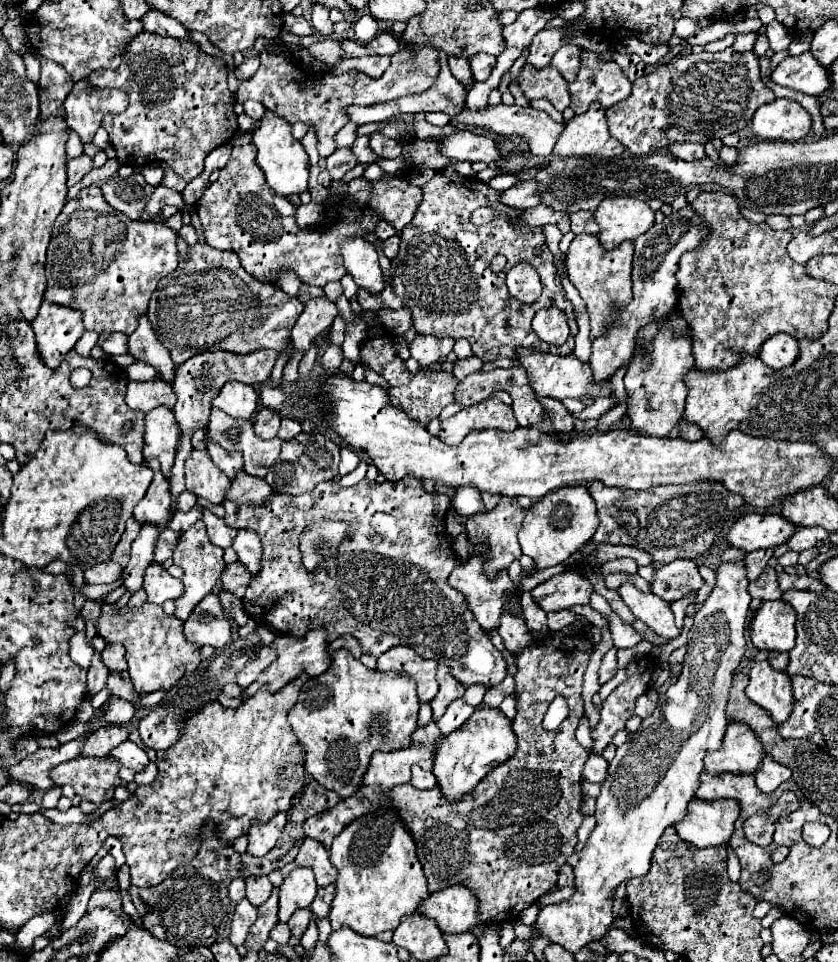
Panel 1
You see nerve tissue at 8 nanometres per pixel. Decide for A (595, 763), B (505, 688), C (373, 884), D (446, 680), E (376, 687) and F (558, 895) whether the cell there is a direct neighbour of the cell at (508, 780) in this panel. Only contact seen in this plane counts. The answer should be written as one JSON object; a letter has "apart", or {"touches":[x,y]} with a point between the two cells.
{"A":{"touches":[584,765]},"B":{"touches":[515,683]},"C":{"touches":[407,832]},"D":"apart","E":{"touches":[353,794]},"F":{"touches":[545,893]}}

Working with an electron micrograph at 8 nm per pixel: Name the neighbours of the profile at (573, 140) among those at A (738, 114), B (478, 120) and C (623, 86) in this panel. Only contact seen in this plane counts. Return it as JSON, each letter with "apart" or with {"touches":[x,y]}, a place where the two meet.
{"A":{"touches":[612,134]},"B":{"touches":[558,138]},"C":{"touches":[590,105]}}

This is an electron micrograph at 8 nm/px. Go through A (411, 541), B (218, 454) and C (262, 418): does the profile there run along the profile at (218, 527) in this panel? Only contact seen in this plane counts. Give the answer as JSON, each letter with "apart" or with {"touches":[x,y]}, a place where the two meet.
{"A":{"touches":[230,525]},"B":"apart","C":"apart"}

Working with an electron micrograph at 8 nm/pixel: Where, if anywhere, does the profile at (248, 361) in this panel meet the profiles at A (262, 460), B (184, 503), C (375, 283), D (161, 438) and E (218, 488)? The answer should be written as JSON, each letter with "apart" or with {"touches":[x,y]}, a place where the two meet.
{"A":{"touches":[208,418]},"B":{"touches":[179,494]},"C":"apart","D":{"touches":[177,442]},"E":{"touches":[184,469]}}

